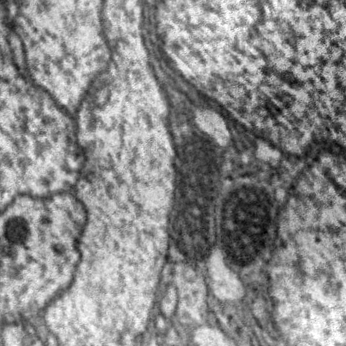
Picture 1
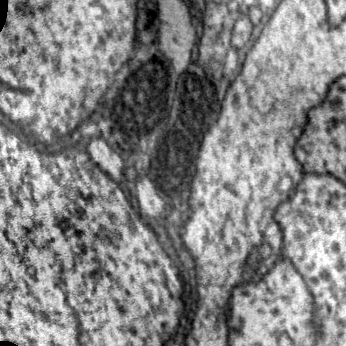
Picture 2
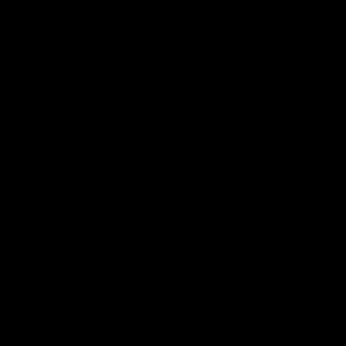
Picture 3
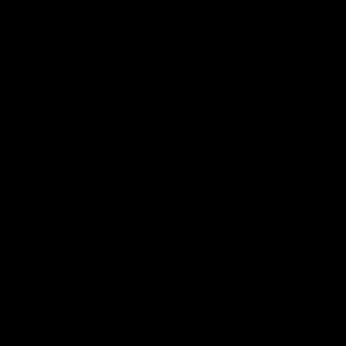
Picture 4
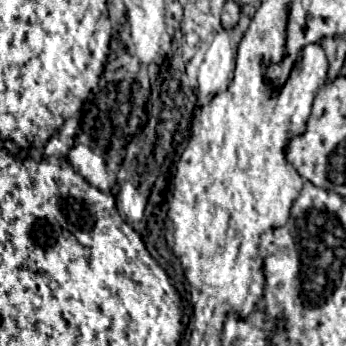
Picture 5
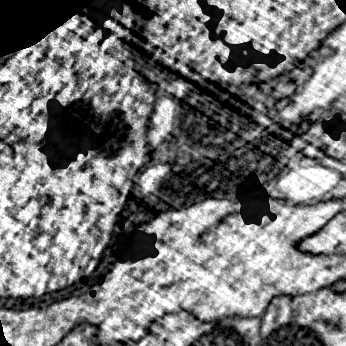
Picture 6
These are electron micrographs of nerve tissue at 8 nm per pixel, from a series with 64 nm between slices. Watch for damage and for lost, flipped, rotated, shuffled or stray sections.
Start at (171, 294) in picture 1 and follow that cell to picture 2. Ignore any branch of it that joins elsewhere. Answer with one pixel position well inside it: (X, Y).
(242, 32)

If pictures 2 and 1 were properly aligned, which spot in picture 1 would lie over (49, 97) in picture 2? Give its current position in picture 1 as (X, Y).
(338, 199)

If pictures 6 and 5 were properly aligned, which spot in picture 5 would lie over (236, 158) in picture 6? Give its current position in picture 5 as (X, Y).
(158, 118)

